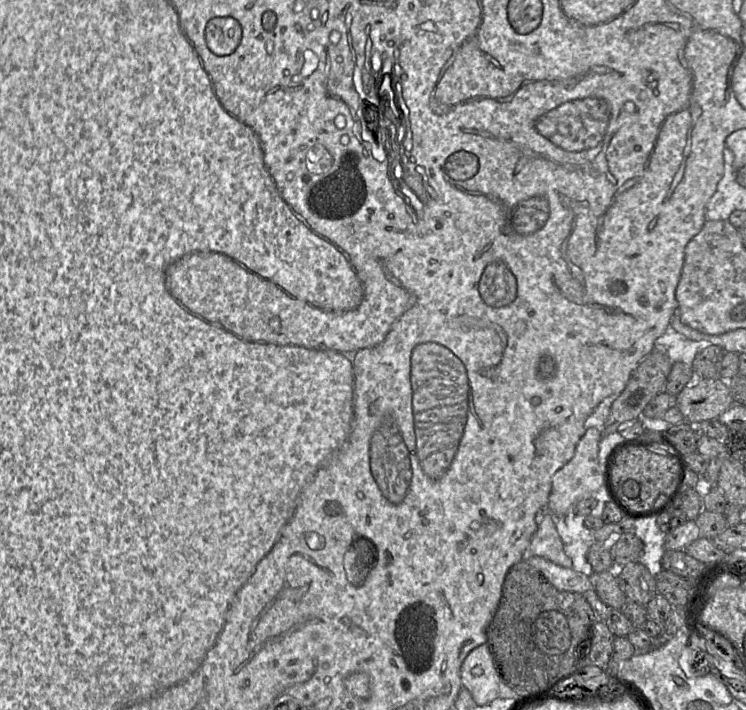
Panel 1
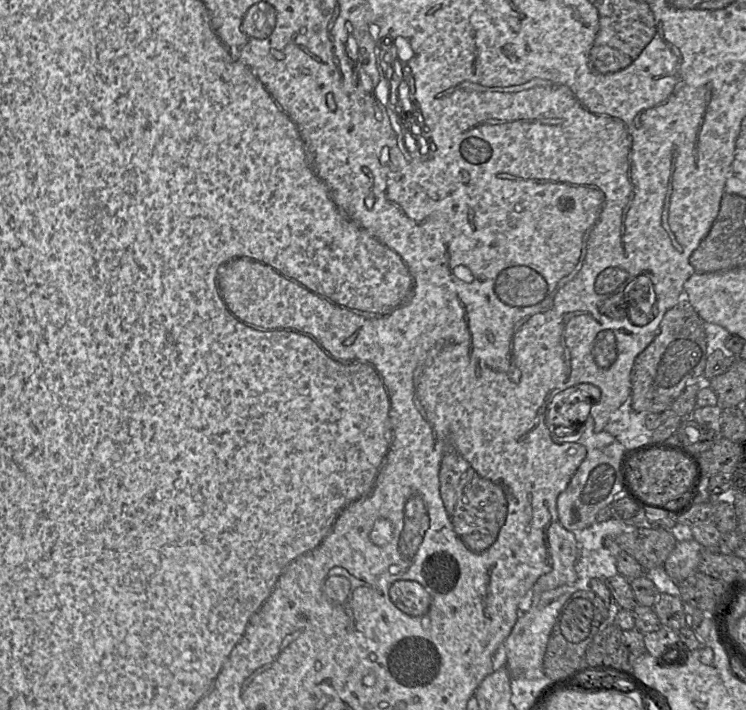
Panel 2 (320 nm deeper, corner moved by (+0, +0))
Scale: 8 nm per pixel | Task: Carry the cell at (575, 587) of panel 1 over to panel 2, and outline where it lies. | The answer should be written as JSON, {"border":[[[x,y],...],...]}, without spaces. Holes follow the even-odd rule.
{"border":[[[563,585],[542,592],[535,597],[528,611],[520,613],[511,633],[503,642],[506,654],[505,667],[508,669],[511,679],[540,679],[544,677],[542,662],[547,643],[562,607],[576,591],[578,591],[577,586]]]}

